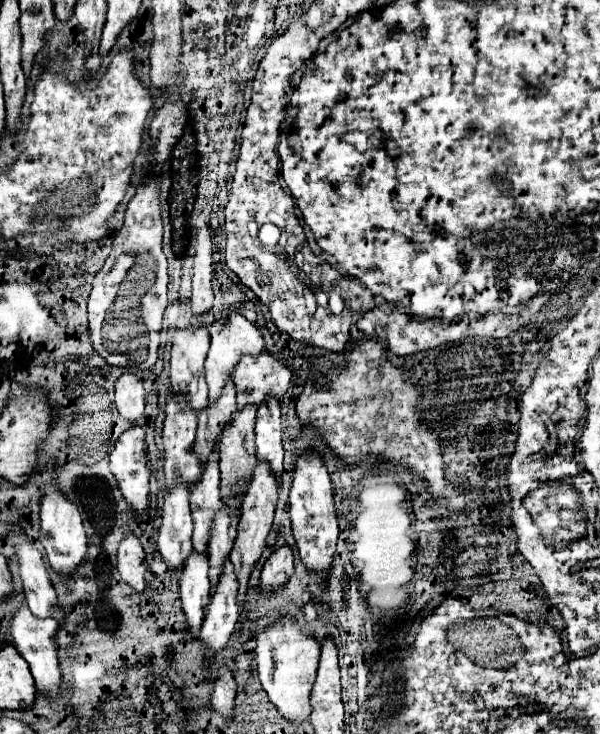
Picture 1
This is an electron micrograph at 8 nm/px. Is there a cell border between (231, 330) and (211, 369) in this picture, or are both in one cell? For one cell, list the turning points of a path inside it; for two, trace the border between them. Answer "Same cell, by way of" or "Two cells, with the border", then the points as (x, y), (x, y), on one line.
Same cell, by way of (227, 351)

